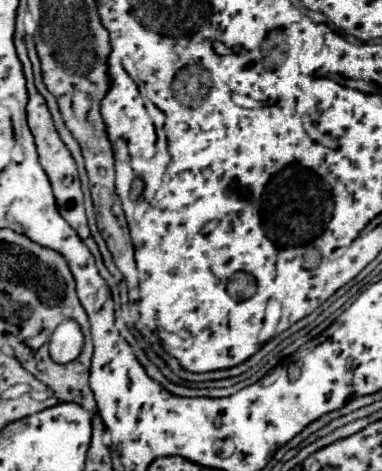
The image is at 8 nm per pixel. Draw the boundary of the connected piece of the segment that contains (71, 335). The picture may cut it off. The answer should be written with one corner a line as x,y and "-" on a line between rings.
74,320
62,322
50,336
50,358
58,364
68,364
82,352
82,332

